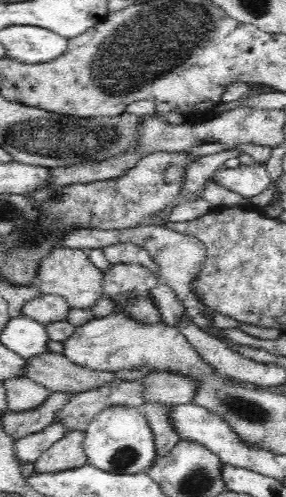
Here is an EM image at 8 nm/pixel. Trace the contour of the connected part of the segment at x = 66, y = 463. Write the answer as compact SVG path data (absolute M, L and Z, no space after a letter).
M82 430L67 432L33 463L34 470L43 474L43 472L55 473L85 466L88 458L83 448L84 438L85 432Z

